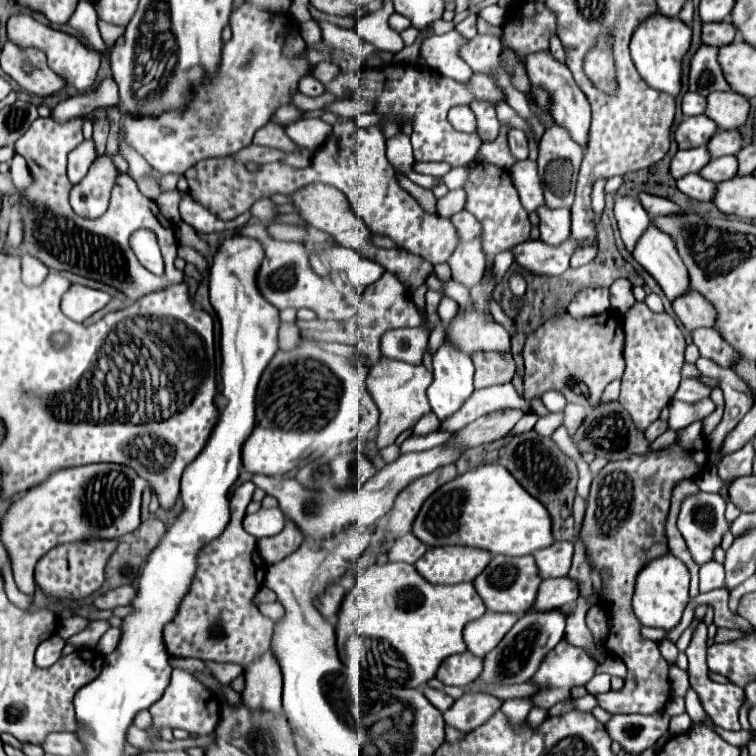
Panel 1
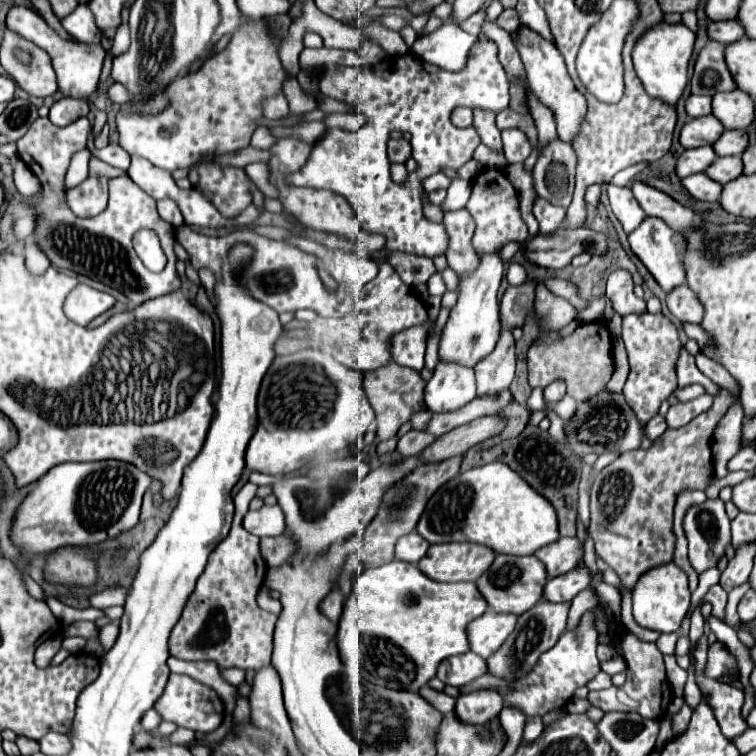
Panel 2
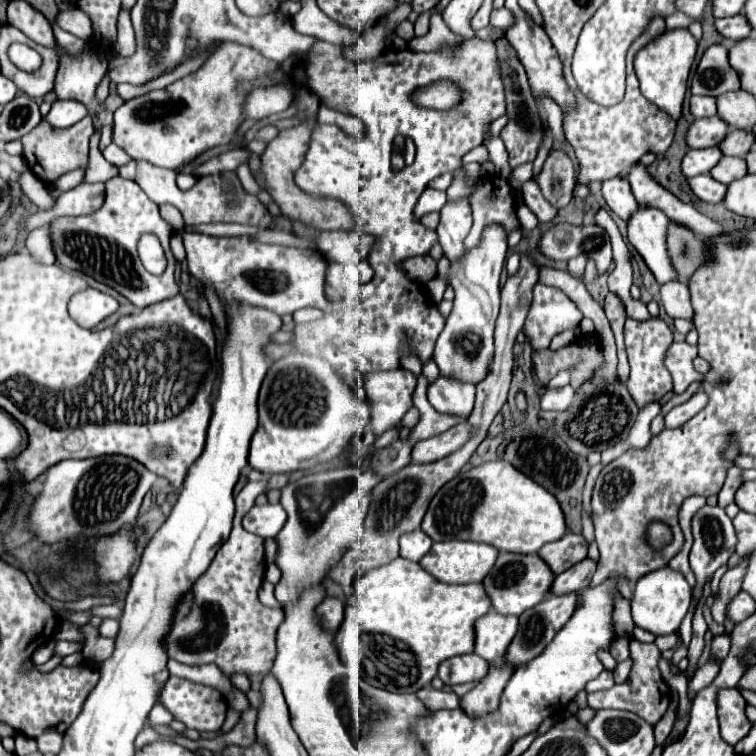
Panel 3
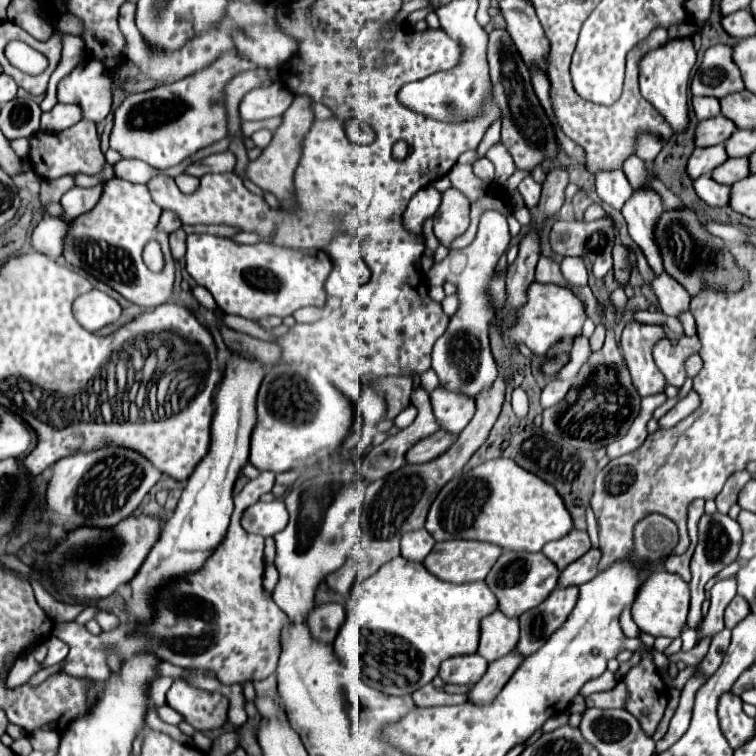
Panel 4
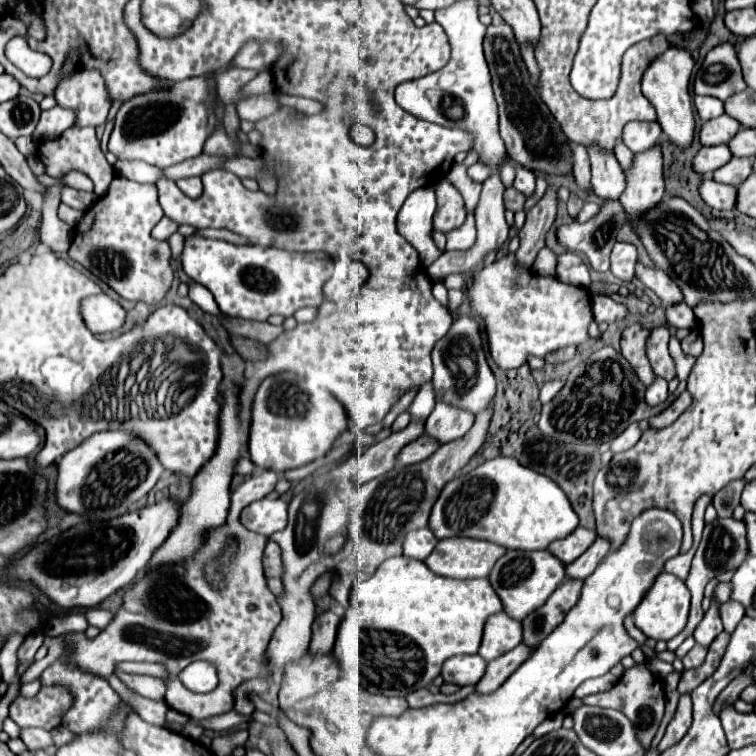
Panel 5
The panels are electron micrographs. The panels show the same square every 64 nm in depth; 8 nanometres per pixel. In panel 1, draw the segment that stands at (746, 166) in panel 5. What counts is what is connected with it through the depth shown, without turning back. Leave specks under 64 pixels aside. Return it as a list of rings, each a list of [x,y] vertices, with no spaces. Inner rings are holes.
[[[722,156],[710,160],[702,170],[700,176],[710,182],[724,182],[736,176],[736,156]]]

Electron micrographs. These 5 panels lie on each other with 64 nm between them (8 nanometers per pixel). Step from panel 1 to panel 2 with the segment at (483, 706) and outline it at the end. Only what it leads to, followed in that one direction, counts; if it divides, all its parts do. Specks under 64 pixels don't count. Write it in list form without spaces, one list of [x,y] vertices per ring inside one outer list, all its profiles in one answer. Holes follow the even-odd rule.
[[[478,690],[472,694],[462,694],[456,700],[456,718],[464,724],[486,724],[496,718],[502,710],[502,696],[494,690]]]

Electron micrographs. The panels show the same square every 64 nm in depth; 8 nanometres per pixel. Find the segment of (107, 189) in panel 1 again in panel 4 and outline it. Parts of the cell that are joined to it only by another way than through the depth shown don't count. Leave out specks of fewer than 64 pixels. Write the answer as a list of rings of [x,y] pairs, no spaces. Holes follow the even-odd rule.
[[[96,184],[92,188],[72,188],[68,190],[62,198],[60,198],[60,206],[64,210],[62,214],[62,220],[72,220],[80,214],[86,214],[90,212],[98,200],[102,196],[102,184]]]

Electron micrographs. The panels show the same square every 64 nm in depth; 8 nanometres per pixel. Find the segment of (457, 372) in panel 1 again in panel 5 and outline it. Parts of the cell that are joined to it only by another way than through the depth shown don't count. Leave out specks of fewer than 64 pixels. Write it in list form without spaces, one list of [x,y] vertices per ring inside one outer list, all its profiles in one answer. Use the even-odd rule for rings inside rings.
[[[436,398],[436,408],[432,410],[426,422],[426,434],[440,440],[440,444],[446,444],[464,436],[464,432],[468,432],[472,424],[474,424],[472,412]]]

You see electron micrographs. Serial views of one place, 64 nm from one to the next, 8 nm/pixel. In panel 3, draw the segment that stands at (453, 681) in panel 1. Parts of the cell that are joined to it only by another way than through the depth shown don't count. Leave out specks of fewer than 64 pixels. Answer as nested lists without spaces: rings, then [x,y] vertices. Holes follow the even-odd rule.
[[[476,654],[452,656],[440,664],[438,676],[444,684],[478,682],[488,674],[488,662]]]

